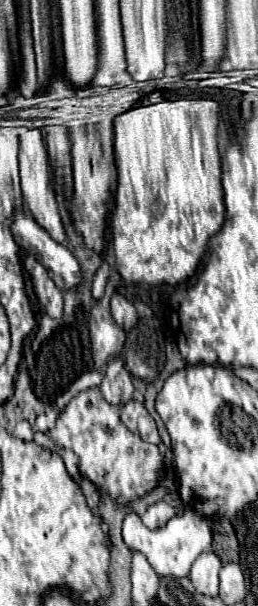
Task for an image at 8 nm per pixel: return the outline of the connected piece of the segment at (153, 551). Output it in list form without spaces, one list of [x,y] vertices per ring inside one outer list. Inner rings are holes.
[[[187,509],[181,517],[169,519],[165,527],[155,531],[147,529],[139,515],[131,513],[123,521],[123,541],[131,551],[143,553],[159,577],[187,577],[189,567],[199,557],[199,553],[211,549],[211,527],[207,525],[207,519],[193,509]]]

